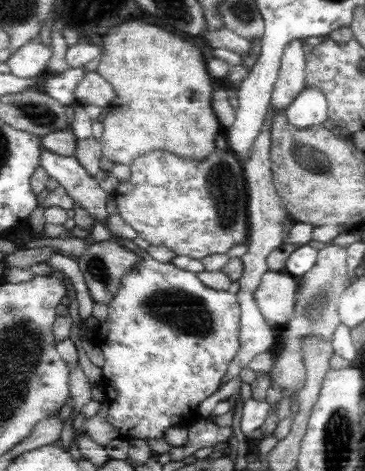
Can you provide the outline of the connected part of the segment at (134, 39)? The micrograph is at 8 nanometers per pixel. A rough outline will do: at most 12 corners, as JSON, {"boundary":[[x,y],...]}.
{"boundary":[[130,21],[102,38],[99,140],[129,166],[201,160],[224,129],[195,44]]}

